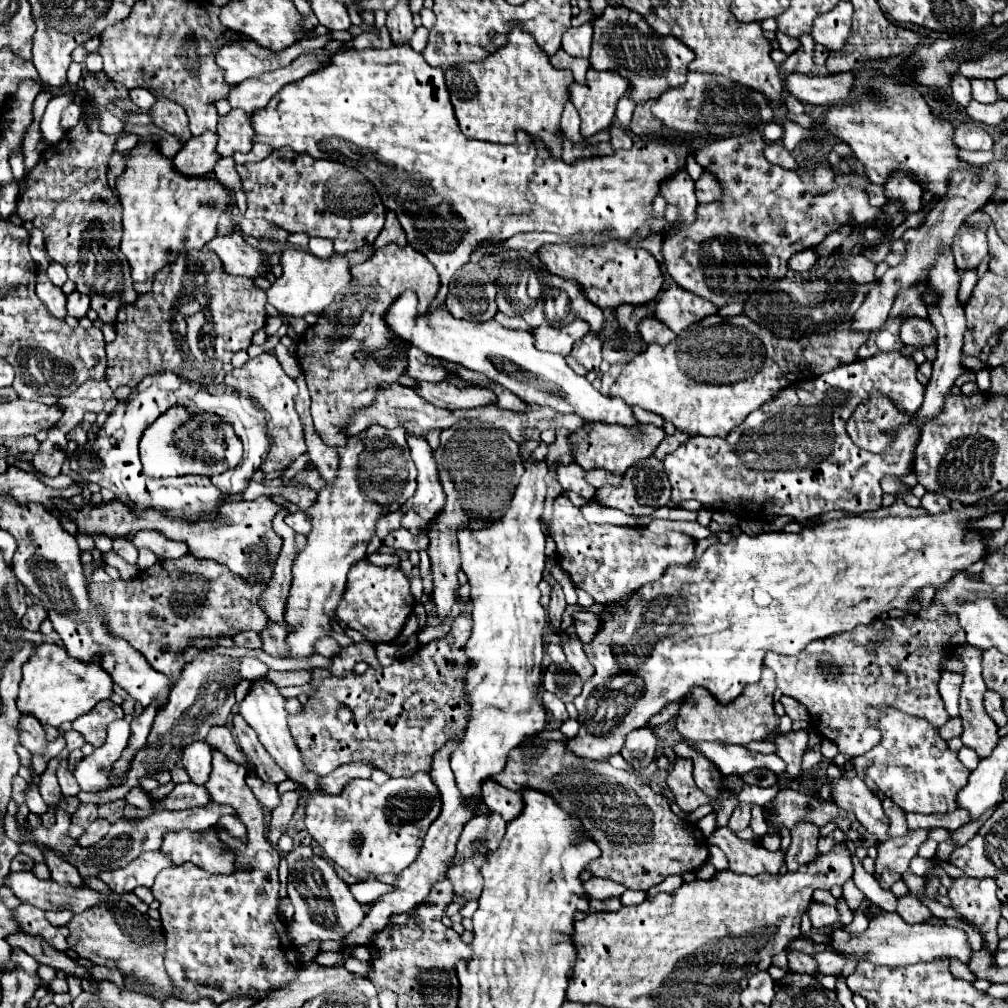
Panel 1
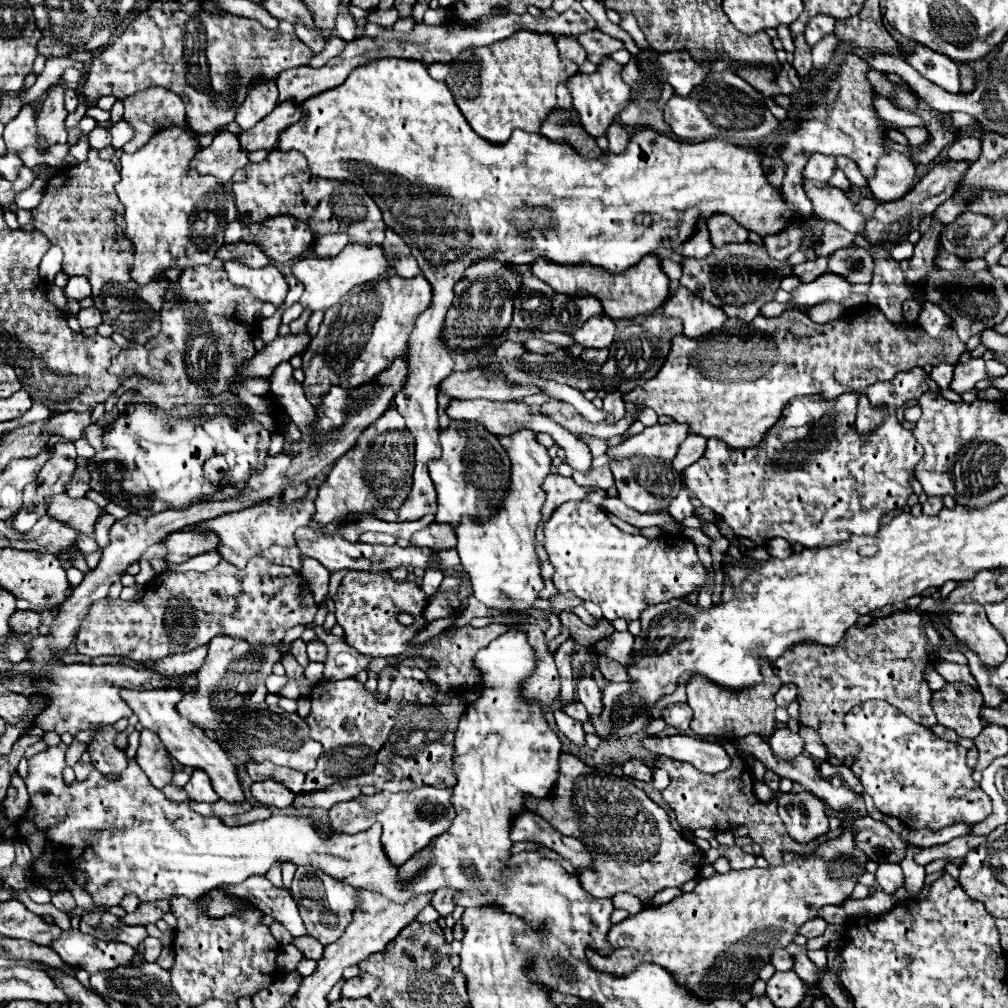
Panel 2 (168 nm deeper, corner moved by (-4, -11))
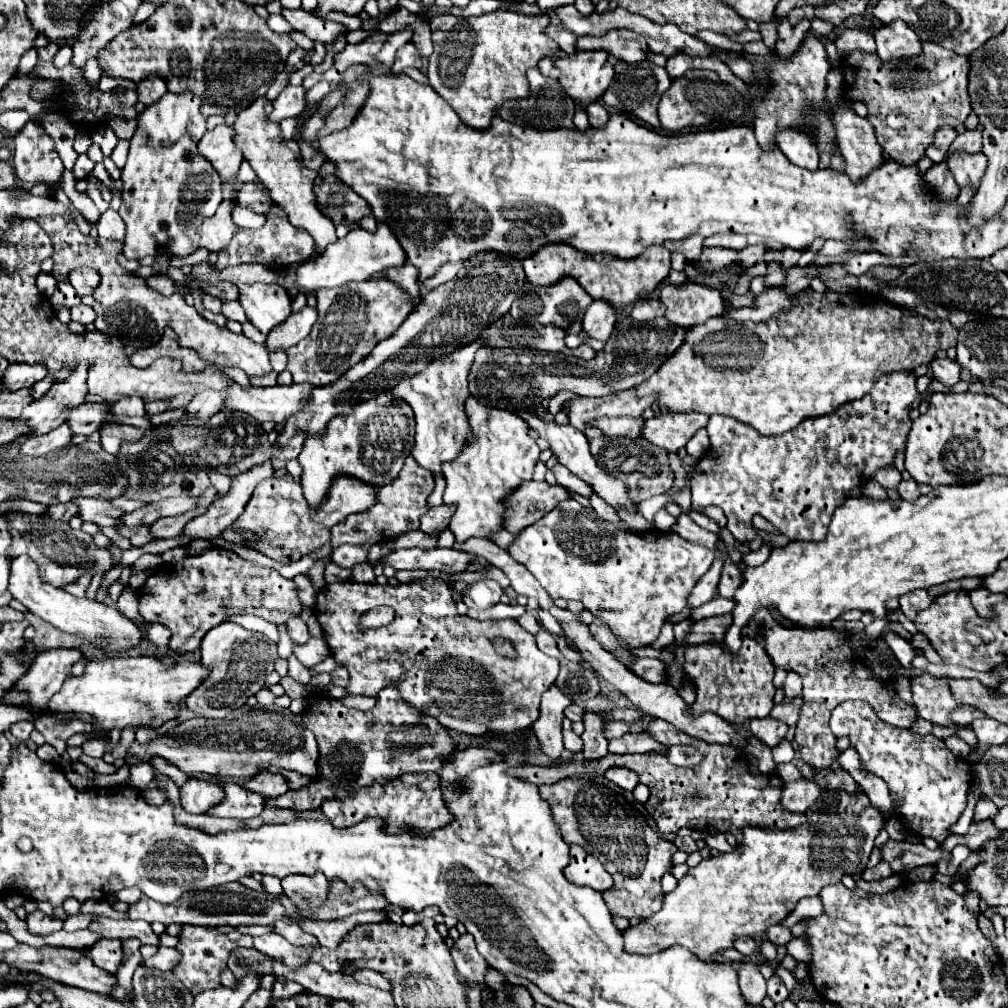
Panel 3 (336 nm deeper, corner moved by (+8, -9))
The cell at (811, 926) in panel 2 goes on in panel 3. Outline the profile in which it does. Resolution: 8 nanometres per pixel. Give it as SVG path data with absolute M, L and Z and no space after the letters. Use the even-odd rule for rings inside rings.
M774 925L766 929L766 937L774 943L774 945L786 945L792 939L792 931L784 925Z

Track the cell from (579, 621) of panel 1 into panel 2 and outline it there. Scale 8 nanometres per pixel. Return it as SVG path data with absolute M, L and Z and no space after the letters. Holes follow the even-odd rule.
M614 631L610 637L596 643L596 649L602 645L604 645L604 655L608 655L610 659L614 659L622 665L634 663L634 637L632 637L632 633Z

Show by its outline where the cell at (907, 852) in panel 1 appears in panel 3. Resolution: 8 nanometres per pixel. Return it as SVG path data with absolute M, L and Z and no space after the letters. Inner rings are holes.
M984 819L978 825L970 825L966 835L948 835L940 847L946 851L952 851L956 845L966 845L970 851L976 851L988 839L996 839L996 837L1000 837L1000 831L992 825L990 819Z

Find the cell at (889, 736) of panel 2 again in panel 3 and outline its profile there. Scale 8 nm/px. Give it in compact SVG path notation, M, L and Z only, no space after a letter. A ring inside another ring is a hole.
M844 701L832 711L830 729L836 737L848 737L850 747L860 755L862 769L882 777L896 801L896 811L916 835L932 837L942 843L948 827L958 821L966 807L966 795L972 781L972 765L948 751L942 739L934 735L916 735L910 729L888 725L876 717L866 701ZM870 769L878 769L876 773Z

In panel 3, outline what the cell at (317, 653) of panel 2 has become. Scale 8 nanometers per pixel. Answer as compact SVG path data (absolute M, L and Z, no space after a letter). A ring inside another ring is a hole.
M300 617L290 619L290 621L286 623L286 627L288 627L288 635L290 635L290 639L292 639L296 645L302 645L302 643L306 643L306 641L310 639L310 635L308 635L308 627L306 627L306 623L304 623Z

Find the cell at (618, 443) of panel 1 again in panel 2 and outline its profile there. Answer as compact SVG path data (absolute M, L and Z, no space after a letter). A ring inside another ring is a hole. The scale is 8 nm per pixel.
M668 423L668 425L652 425L646 427L642 433L632 435L630 439L622 441L616 447L608 449L610 459L622 461L632 455L638 457L658 457L664 461L670 461L676 457L680 443L688 437L688 425L680 423Z

